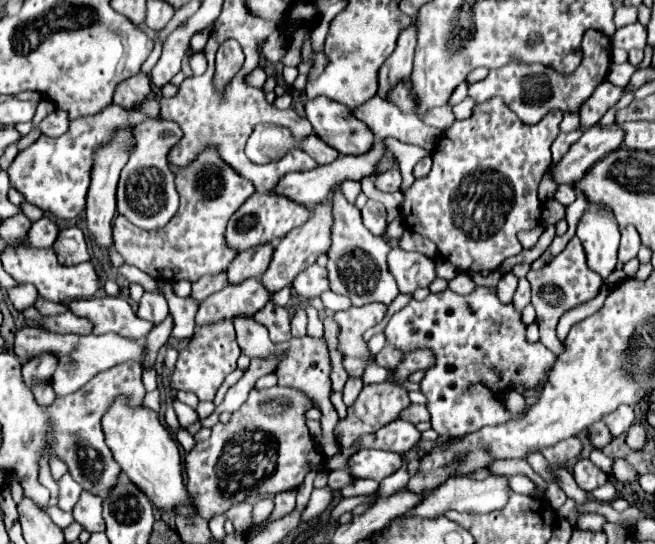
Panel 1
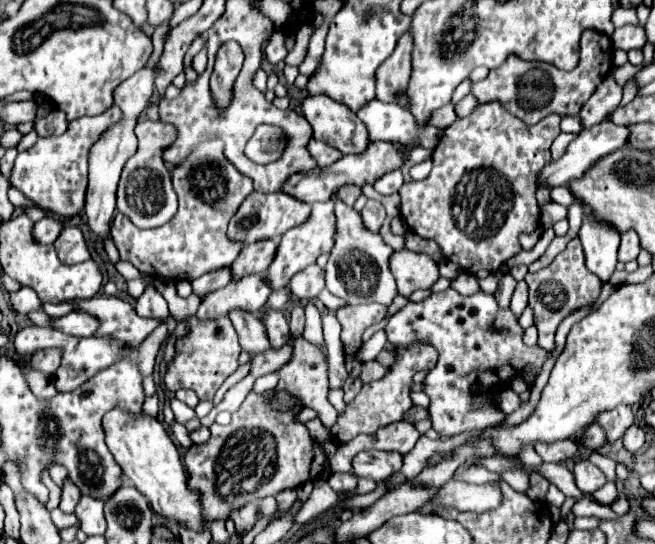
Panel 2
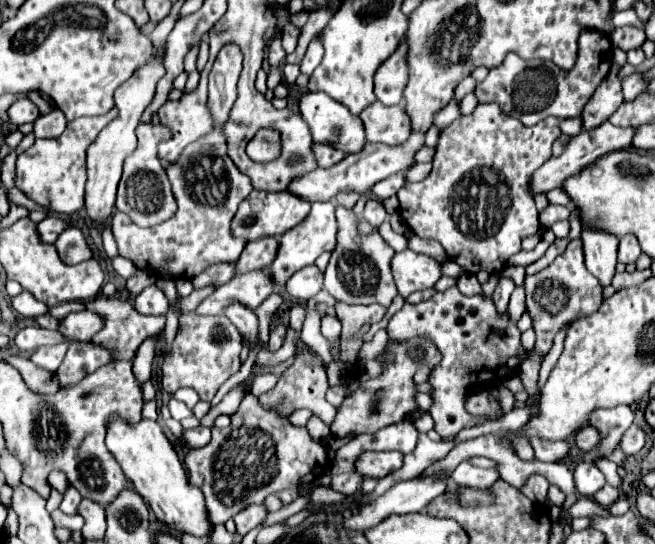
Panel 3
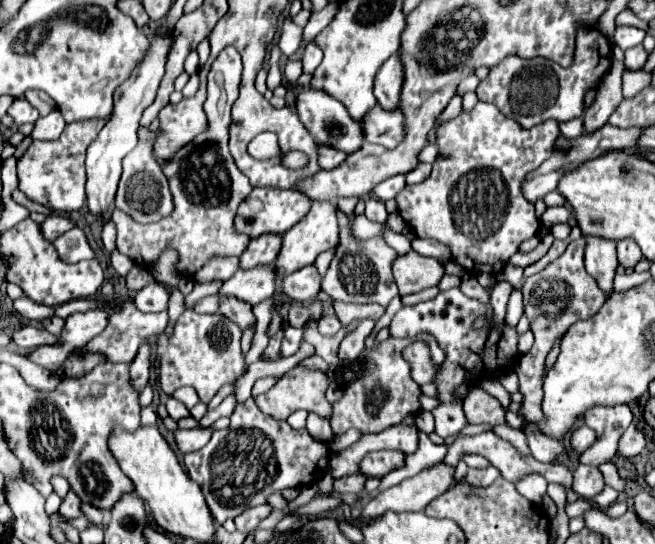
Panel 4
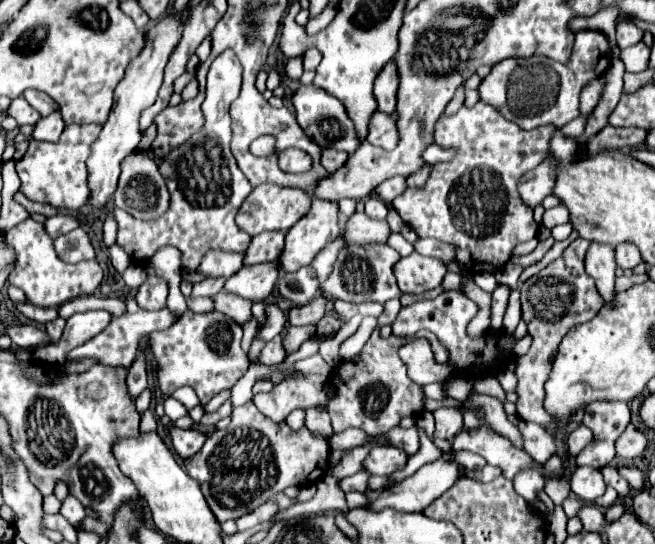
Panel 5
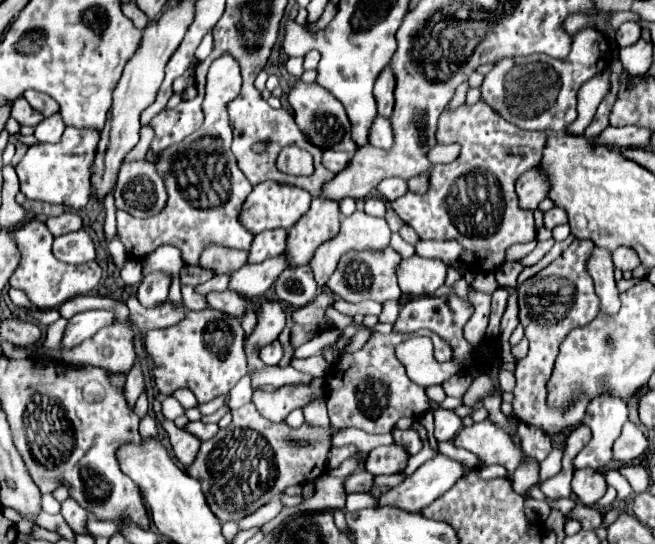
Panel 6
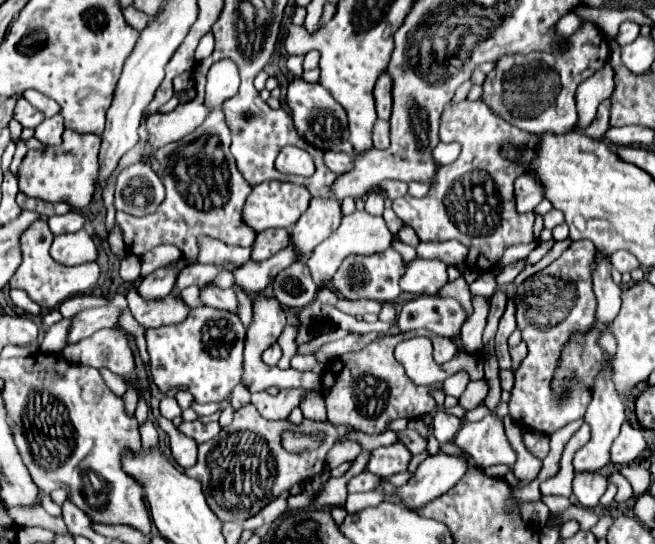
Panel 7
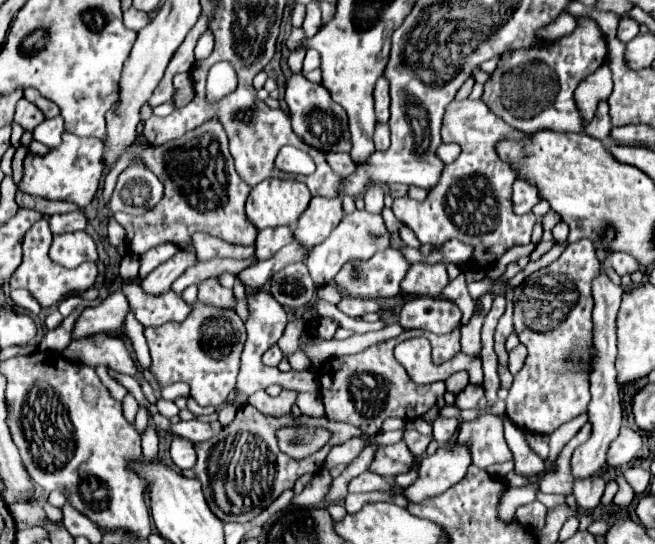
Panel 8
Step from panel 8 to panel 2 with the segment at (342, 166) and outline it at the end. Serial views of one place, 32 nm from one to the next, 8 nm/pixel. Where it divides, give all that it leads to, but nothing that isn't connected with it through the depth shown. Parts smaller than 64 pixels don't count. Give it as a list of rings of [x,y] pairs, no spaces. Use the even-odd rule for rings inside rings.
[[[314,138],[308,142],[308,152],[310,152],[312,158],[318,162],[320,168],[332,164],[334,160],[338,160],[338,158],[342,156],[336,148],[332,148],[332,146],[328,146],[328,144],[320,142],[320,140],[314,140]]]

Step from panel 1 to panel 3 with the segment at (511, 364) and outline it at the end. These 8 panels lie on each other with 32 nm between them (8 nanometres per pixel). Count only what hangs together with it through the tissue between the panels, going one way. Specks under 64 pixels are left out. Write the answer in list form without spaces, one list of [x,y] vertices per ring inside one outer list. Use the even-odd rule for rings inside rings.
[[[456,288],[436,292],[420,304],[404,304],[386,326],[388,338],[404,342],[410,338],[430,338],[442,354],[436,370],[430,372],[428,384],[432,386],[430,416],[434,416],[434,430],[442,438],[454,438],[460,430],[488,422],[486,416],[472,416],[466,412],[466,400],[478,388],[500,384],[512,374],[518,374],[520,362],[530,356],[520,342],[520,330],[510,320],[508,312],[500,314],[490,296],[464,296]]]

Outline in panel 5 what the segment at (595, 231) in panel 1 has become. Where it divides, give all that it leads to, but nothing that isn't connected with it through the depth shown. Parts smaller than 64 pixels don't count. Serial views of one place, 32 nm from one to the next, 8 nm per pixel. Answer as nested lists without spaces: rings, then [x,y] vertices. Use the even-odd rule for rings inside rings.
[[[590,242],[590,248],[586,252],[586,272],[596,280],[596,288],[606,304],[610,304],[616,296],[614,270],[616,270],[614,248],[610,244]]]

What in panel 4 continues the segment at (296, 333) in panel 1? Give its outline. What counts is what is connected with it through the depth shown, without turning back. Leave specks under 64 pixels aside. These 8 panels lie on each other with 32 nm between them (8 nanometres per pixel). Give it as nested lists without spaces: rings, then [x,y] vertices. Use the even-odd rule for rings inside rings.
[[[314,302],[314,304],[310,304],[310,306],[292,304],[292,306],[290,306],[290,312],[288,312],[288,324],[294,326],[294,328],[302,328],[308,318],[322,314],[320,308],[322,308],[322,302]]]

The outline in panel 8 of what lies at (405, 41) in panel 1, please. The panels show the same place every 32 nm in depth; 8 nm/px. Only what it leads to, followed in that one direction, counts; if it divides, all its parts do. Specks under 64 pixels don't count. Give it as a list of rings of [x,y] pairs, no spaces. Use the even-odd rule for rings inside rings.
[[[380,76],[374,88],[374,100],[376,100],[376,120],[388,122],[390,118],[390,94],[388,94],[388,80]]]

